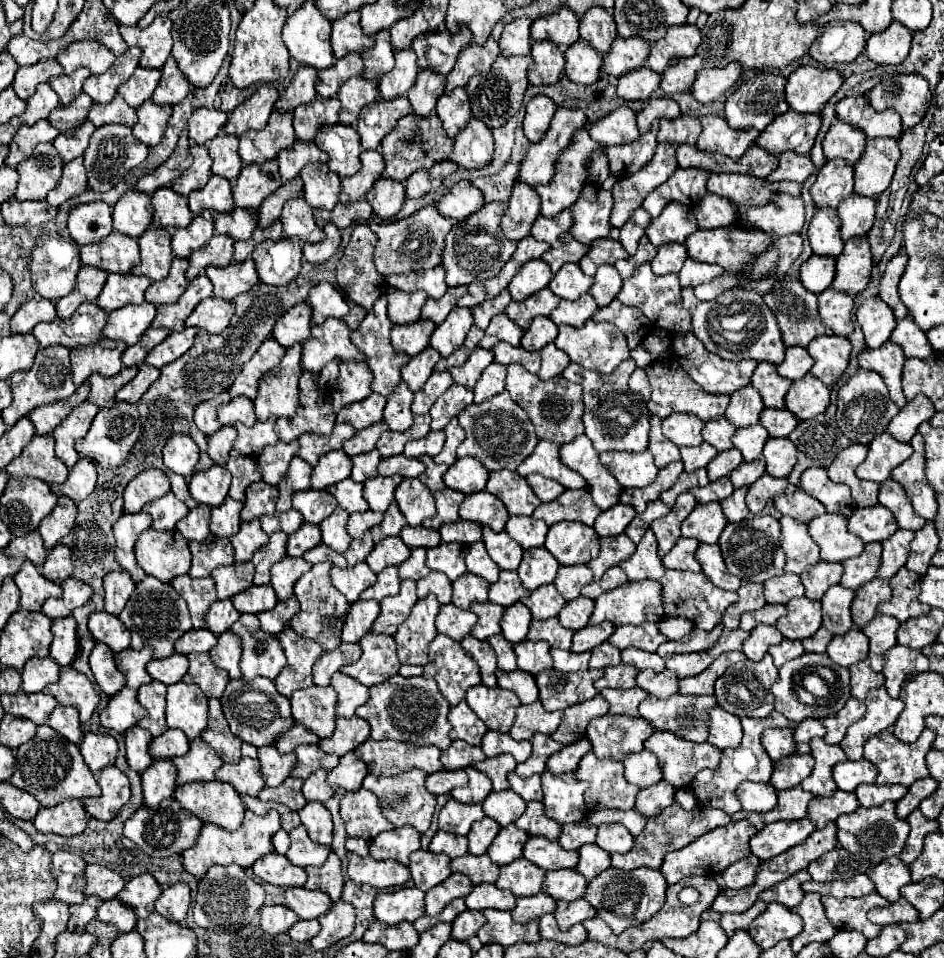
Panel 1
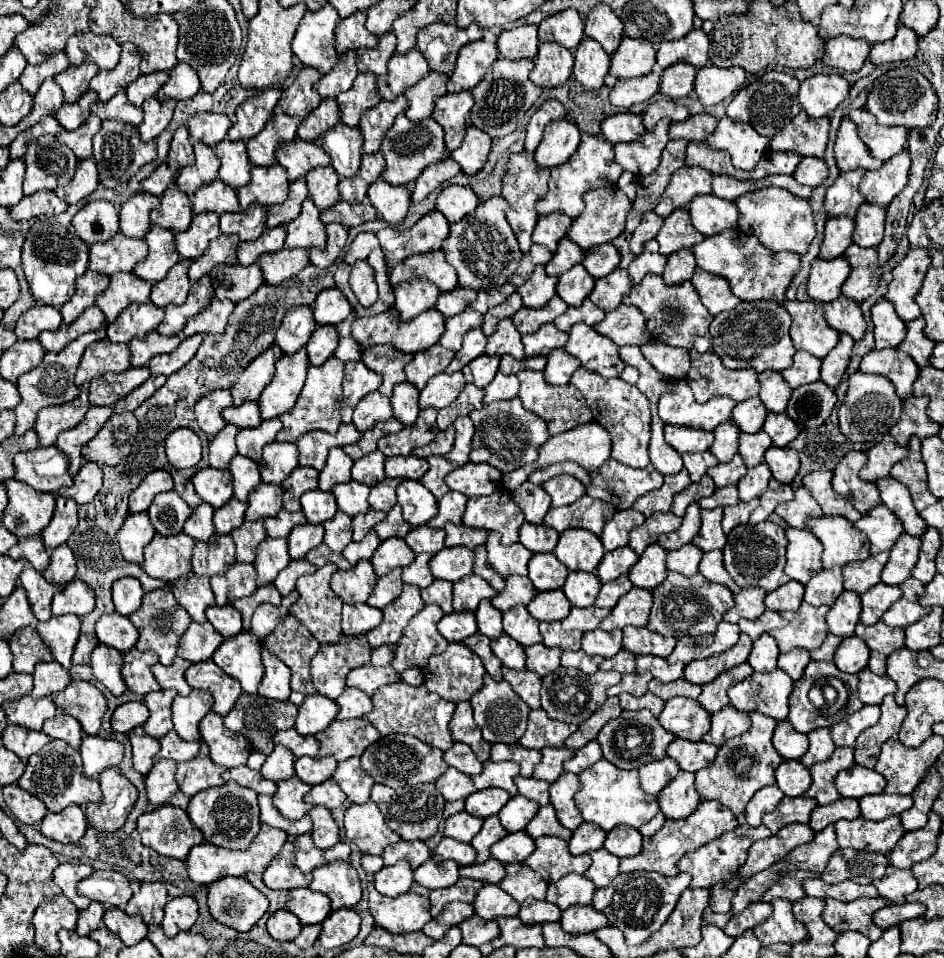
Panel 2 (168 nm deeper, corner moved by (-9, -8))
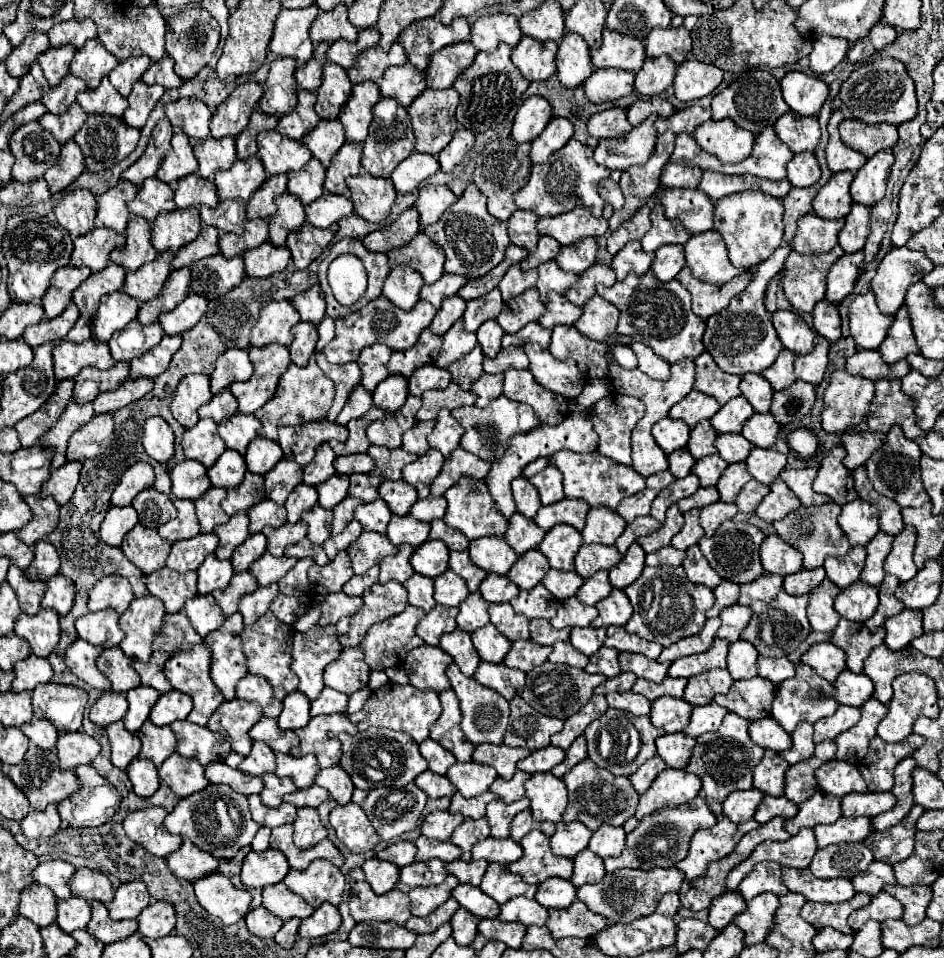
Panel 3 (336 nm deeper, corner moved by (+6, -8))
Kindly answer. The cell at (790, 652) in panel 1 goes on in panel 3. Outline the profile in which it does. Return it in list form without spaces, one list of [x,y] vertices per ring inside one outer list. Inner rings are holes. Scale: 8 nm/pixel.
[[[760,657],[758,659],[758,675],[764,679],[770,679],[774,685],[782,683],[784,679],[790,679],[796,673],[796,665],[788,661],[788,657],[772,659],[772,657]]]

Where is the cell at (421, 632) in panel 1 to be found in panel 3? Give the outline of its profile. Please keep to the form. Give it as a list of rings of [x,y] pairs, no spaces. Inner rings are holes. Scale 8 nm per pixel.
[[[406,605],[402,613],[384,619],[368,629],[366,637],[360,643],[360,649],[364,651],[364,659],[372,671],[400,667],[408,651],[424,645],[424,641],[420,641],[420,637],[414,633],[420,617],[424,617],[422,609]]]

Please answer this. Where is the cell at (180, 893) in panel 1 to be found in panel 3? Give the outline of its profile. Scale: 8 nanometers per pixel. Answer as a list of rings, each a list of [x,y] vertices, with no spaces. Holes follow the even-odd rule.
[[[154,901],[138,917],[138,933],[142,933],[144,937],[152,937],[152,939],[170,935],[174,925],[176,925],[174,909],[166,901]]]

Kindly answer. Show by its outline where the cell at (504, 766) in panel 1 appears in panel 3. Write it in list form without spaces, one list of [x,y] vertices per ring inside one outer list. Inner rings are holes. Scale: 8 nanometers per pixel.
[[[454,763],[446,777],[456,785],[456,789],[464,795],[464,797],[476,797],[484,791],[488,791],[488,787],[492,785],[492,781],[496,779],[496,771],[490,765],[476,765],[472,763]]]

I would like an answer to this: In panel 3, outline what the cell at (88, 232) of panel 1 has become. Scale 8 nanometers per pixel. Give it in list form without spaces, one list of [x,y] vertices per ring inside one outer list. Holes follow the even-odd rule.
[[[88,189],[70,191],[56,203],[54,215],[74,237],[90,233],[96,219],[96,197]]]

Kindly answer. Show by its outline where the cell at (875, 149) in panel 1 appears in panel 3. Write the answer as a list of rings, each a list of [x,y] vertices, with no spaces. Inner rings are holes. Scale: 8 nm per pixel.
[[[880,151],[874,157],[870,157],[856,173],[852,185],[850,185],[850,195],[856,203],[862,203],[866,207],[872,207],[880,199],[884,199],[886,191],[886,181],[890,167],[894,163],[892,151]]]

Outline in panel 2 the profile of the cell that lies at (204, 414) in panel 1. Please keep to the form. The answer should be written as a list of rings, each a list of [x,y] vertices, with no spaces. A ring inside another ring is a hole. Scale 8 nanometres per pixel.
[[[215,391],[215,393],[209,393],[207,397],[199,399],[199,403],[195,405],[195,417],[199,421],[199,427],[209,437],[217,435],[227,425],[223,421],[221,413],[223,413],[223,409],[227,409],[231,405],[233,405],[233,399],[231,399],[229,391]]]

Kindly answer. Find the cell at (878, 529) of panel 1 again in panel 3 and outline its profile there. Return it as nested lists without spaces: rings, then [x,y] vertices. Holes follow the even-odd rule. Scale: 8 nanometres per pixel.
[[[854,499],[842,505],[842,515],[838,521],[850,545],[866,545],[878,533],[876,507],[868,505],[862,499]]]

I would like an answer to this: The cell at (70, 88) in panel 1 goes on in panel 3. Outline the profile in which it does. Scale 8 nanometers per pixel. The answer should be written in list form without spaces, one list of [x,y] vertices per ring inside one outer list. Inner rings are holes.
[[[62,45],[62,47],[50,47],[48,51],[38,55],[38,63],[50,85],[58,85],[62,77],[70,73],[70,61],[74,53],[76,49],[72,45]]]

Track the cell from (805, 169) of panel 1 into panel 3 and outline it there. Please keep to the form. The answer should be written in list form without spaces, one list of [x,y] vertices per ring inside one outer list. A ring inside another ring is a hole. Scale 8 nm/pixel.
[[[800,153],[794,155],[788,163],[786,179],[794,187],[810,187],[820,179],[820,165],[814,153]]]

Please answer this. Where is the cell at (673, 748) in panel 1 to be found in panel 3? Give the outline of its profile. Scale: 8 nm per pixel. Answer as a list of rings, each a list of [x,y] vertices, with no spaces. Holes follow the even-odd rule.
[[[672,733],[672,735],[662,735],[656,739],[656,747],[658,747],[658,755],[668,763],[668,767],[674,769],[684,769],[688,765],[692,747],[694,747],[692,737],[684,735],[684,733]]]

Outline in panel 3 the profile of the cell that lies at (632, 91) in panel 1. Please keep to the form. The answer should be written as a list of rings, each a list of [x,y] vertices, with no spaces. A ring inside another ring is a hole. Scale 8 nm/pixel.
[[[598,69],[584,81],[584,93],[592,103],[606,103],[626,97],[634,91],[634,73],[616,69]]]

